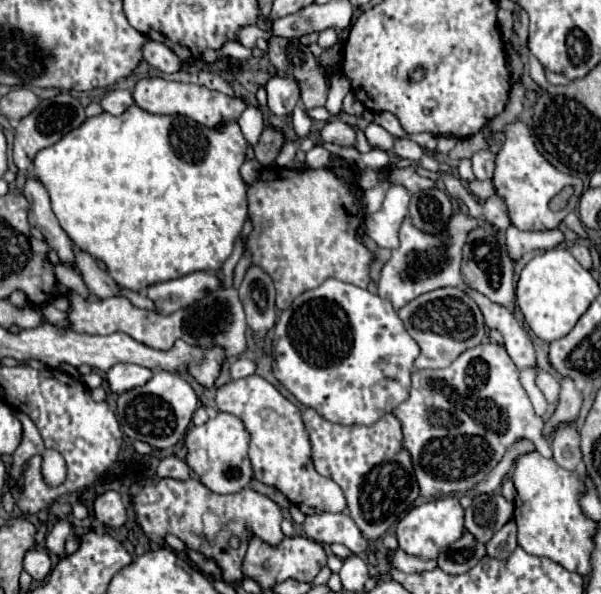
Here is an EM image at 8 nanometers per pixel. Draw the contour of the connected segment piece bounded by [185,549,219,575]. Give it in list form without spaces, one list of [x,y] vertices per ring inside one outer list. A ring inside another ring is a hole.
[[[187,549],[185,553],[187,553],[187,557],[189,557],[205,575],[215,575],[215,573],[219,573],[219,569],[217,569],[217,565],[215,565],[213,559],[207,559],[205,555],[201,555],[201,553],[197,553],[197,551],[191,551],[191,549]]]

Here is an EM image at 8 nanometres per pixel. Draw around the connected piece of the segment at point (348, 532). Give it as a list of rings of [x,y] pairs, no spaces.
[[[321,513],[307,515],[303,523],[305,535],[321,545],[341,543],[349,547],[355,555],[361,555],[367,549],[365,537],[359,533],[359,527],[347,513]]]

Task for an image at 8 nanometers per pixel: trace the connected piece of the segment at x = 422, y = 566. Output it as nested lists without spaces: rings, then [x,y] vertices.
[[[397,549],[393,553],[393,565],[395,565],[395,569],[399,569],[403,573],[421,573],[421,571],[431,571],[437,567],[435,561],[419,561],[419,557],[407,555],[407,553],[403,553],[403,549]]]

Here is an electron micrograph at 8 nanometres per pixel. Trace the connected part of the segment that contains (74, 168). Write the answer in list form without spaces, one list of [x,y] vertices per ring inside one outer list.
[[[133,105],[127,109],[127,113],[115,117],[109,113],[101,113],[97,117],[87,119],[81,127],[69,131],[61,141],[55,145],[39,151],[33,159],[33,177],[43,183],[51,197],[51,207],[53,213],[57,215],[63,231],[69,235],[69,239],[79,247],[81,251],[87,251],[91,257],[103,261],[107,265],[109,275],[119,283],[121,287],[127,287],[131,291],[141,291],[147,289],[149,285],[169,281],[175,277],[183,277],[193,271],[219,271],[223,267],[223,261],[231,255],[235,237],[239,235],[245,219],[247,219],[247,187],[239,175],[239,167],[245,161],[245,151],[247,151],[247,141],[239,129],[237,123],[227,123],[219,129],[209,129],[199,125],[193,119],[181,117],[181,115],[153,115],[147,113],[145,109]]]

